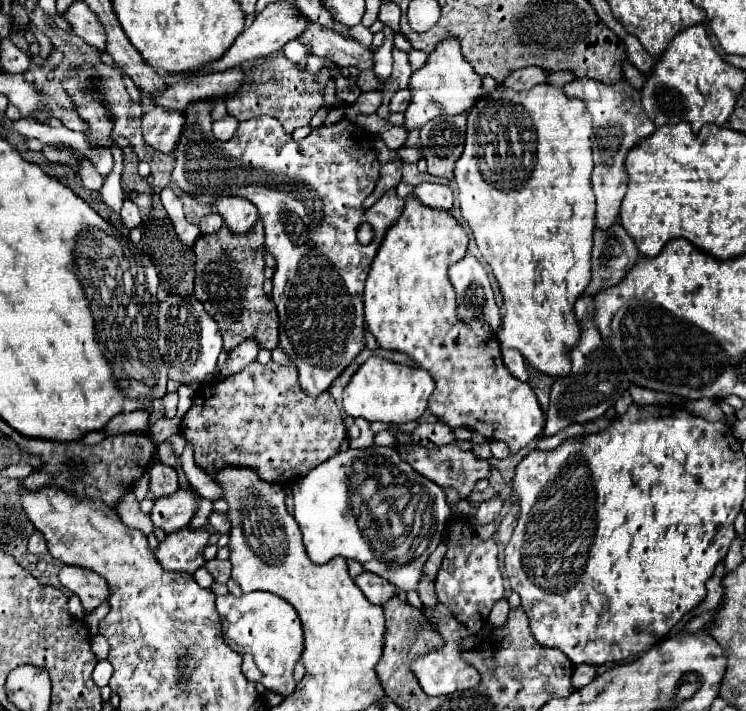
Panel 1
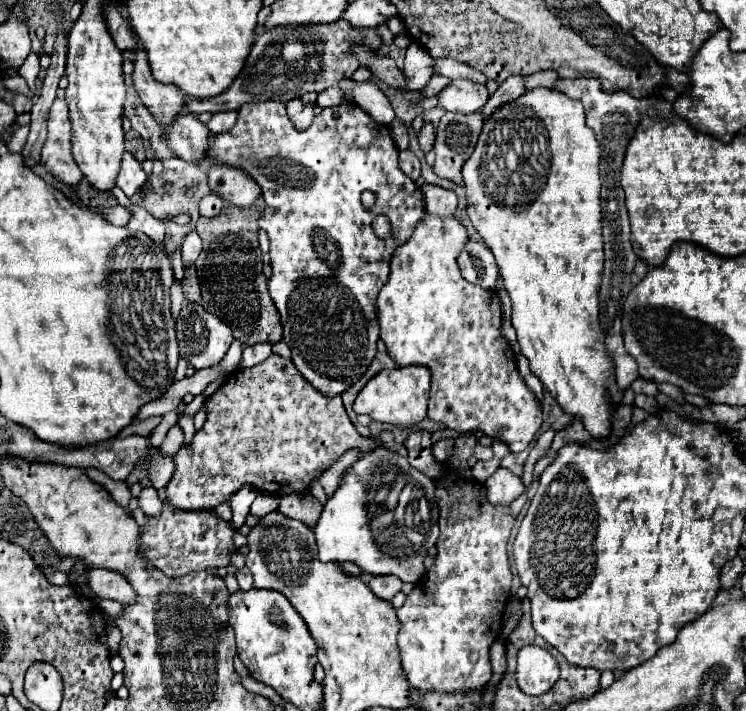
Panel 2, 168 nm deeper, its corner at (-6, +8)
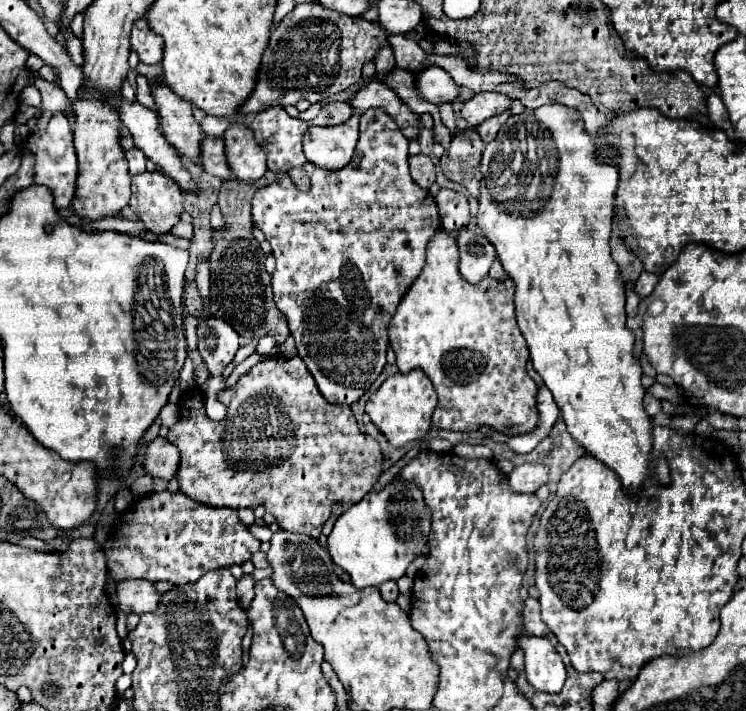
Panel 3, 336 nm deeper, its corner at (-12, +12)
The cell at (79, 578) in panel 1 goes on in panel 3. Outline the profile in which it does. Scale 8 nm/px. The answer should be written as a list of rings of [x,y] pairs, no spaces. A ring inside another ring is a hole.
[[[120,580],[116,584],[116,608],[124,614],[156,610],[160,594],[148,580]]]

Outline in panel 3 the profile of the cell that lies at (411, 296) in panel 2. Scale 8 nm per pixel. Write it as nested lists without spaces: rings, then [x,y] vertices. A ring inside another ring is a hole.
[[[438,228],[430,238],[426,248],[426,264],[420,276],[412,282],[408,292],[402,296],[396,314],[390,320],[388,336],[390,346],[396,352],[396,364],[400,372],[422,368],[432,380],[438,406],[432,416],[436,428],[472,432],[482,424],[506,434],[530,434],[538,428],[538,410],[536,410],[536,382],[526,372],[528,346],[518,328],[514,316],[514,284],[512,280],[498,282],[492,278],[482,280],[480,284],[470,284],[458,270],[458,246],[456,236]]]

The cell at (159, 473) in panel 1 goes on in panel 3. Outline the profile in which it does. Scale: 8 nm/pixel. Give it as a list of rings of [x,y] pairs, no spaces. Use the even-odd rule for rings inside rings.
[[[158,436],[142,448],[146,452],[144,464],[142,464],[146,474],[150,474],[152,478],[162,478],[162,480],[174,478],[178,464],[180,464],[180,454],[176,446],[172,446],[166,438]]]

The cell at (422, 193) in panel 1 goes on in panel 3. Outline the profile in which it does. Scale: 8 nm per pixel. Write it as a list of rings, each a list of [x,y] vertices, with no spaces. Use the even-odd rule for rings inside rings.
[[[440,188],[438,194],[434,196],[434,200],[438,204],[442,228],[446,232],[456,232],[468,224],[470,212],[468,212],[468,200],[464,194]]]

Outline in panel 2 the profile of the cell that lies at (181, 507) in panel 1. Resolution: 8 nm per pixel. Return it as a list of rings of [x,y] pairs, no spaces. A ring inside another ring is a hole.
[[[268,356],[264,362],[252,366],[252,368],[238,368],[232,372],[234,376],[230,376],[226,380],[224,386],[220,386],[208,400],[206,400],[206,410],[208,410],[208,418],[204,422],[204,426],[200,430],[196,430],[192,442],[188,446],[182,446],[172,458],[174,458],[174,464],[176,464],[176,470],[174,470],[174,476],[170,480],[170,484],[166,486],[166,502],[176,506],[176,508],[182,508],[182,510],[214,510],[218,504],[222,502],[228,502],[232,494],[236,494],[240,488],[244,486],[254,486],[258,492],[264,492],[264,494],[272,494],[272,496],[288,496],[288,494],[308,494],[310,488],[312,488],[312,482],[320,478],[322,472],[326,472],[332,464],[336,464],[336,460],[348,452],[350,448],[360,448],[362,454],[374,450],[374,442],[370,438],[362,438],[354,424],[350,422],[346,410],[344,410],[344,404],[342,404],[342,398],[340,396],[334,396],[334,398],[326,398],[322,396],[318,390],[314,390],[314,386],[294,368],[294,362],[290,358],[282,358],[282,356]]]

